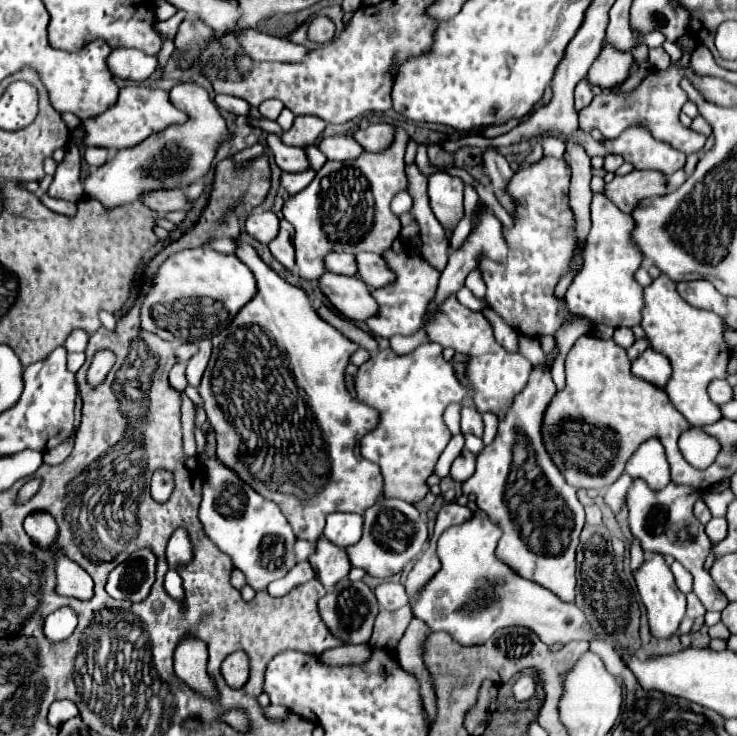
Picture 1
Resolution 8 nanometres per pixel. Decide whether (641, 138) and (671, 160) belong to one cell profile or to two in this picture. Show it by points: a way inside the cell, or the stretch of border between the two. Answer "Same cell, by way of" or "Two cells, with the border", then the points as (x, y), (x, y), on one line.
Same cell, by way of (658, 148)

